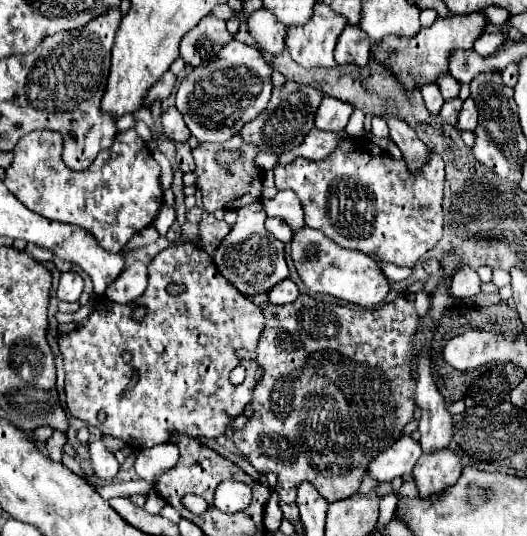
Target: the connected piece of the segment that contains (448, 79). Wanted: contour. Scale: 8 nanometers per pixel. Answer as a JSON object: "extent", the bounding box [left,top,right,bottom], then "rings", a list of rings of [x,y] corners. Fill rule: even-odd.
{"extent":[438,74,460,100],"rings":[[[444,74],[444,76],[440,76],[440,78],[438,78],[438,88],[440,88],[440,92],[442,92],[444,100],[448,100],[448,98],[454,98],[454,96],[458,94],[460,84],[458,84],[458,80],[456,80],[454,76]]]}

